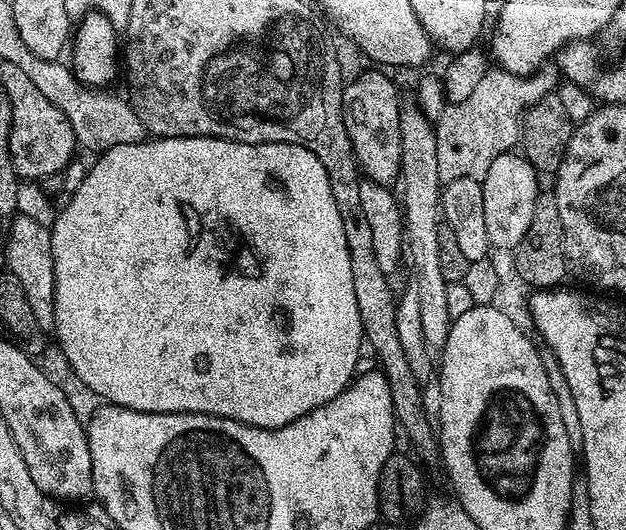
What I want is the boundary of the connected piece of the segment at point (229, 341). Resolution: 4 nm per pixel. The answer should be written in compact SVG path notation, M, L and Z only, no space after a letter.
M152 137L142 142L130 142L114 146L102 151L94 163L88 165L87 175L79 186L70 191L71 199L63 211L54 215L49 227L53 244L53 268L55 269L55 328L54 337L59 337L59 346L71 365L71 370L92 390L103 397L104 403L112 406L133 408L137 412L189 412L190 414L208 414L223 418L223 402L233 402L243 406L241 424L256 426L262 430L276 430L285 424L293 424L293 420L301 420L313 408L321 408L333 396L337 396L350 386L356 377L355 365L359 362L359 349L364 349L365 339L361 328L361 312L357 312L357 295L353 293L353 272L349 268L349 248L345 240L345 224L341 224L341 212L337 212L337 200L333 200L333 188L329 184L329 172L325 164L309 148L301 144L288 142L266 142L265 144L247 144L246 142L230 142L228 138L161 138Z

